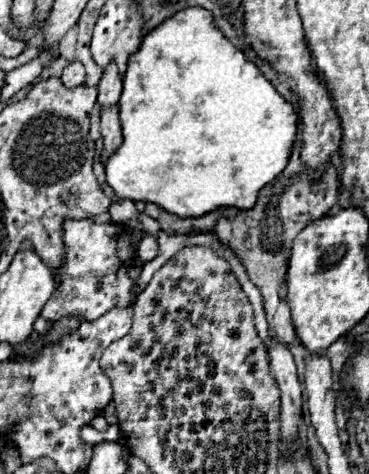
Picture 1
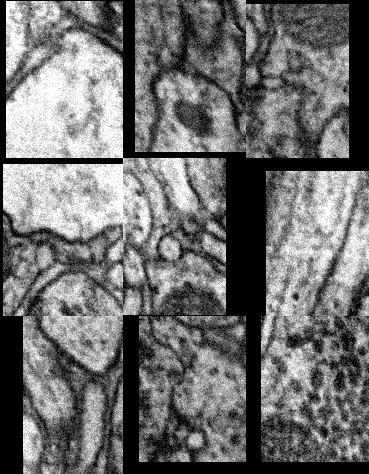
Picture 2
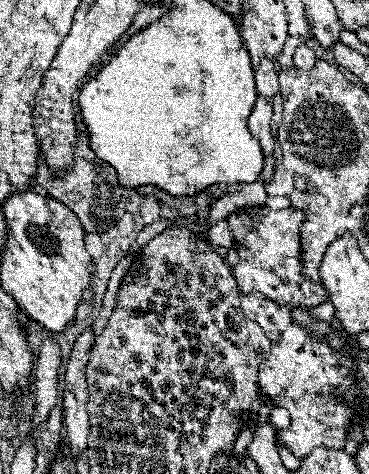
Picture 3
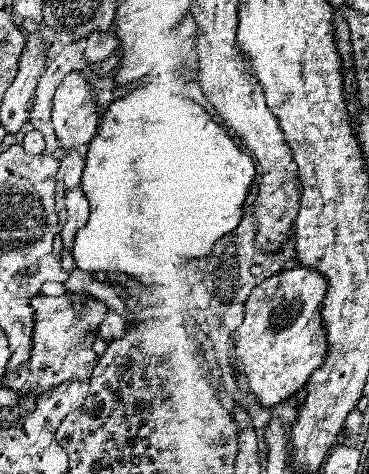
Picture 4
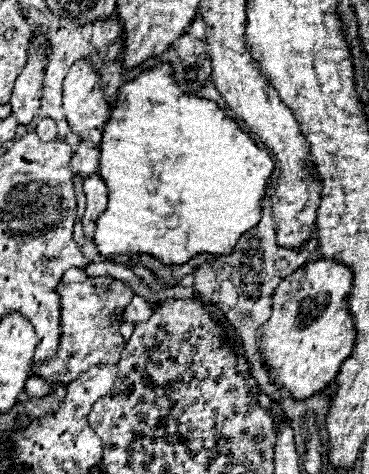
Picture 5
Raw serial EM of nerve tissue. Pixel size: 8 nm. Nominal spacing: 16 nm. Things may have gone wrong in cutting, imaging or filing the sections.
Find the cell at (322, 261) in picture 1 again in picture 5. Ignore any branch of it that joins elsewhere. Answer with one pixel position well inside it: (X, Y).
(305, 343)

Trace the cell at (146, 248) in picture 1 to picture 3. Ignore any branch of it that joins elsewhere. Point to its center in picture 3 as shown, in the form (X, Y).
(219, 236)

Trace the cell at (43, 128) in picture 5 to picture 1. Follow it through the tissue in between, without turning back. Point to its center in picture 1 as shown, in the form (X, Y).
(74, 76)

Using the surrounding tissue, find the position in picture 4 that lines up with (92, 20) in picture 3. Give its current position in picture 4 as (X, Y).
(245, 93)

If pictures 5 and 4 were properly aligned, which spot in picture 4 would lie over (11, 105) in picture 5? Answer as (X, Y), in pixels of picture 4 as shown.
(0, 115)

